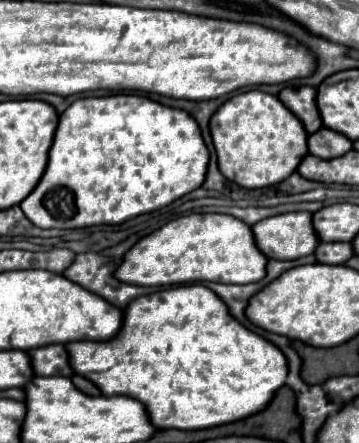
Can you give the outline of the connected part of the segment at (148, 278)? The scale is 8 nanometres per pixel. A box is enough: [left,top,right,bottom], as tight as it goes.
[117,213,267,285]

